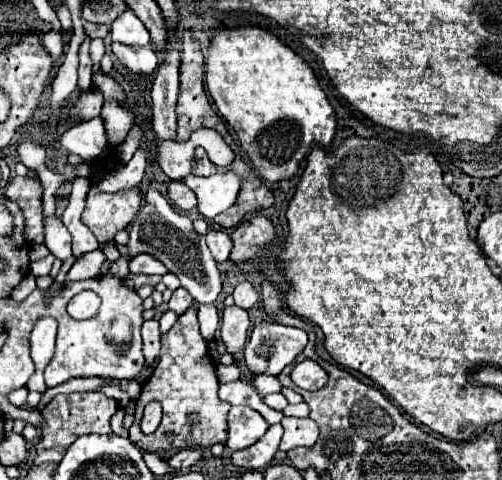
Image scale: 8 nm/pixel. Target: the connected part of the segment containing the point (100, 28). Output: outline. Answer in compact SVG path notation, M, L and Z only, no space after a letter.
M84 21L84 33L88 35L88 37L106 37L108 35L108 27L106 25L94 25L94 23L86 23Z

